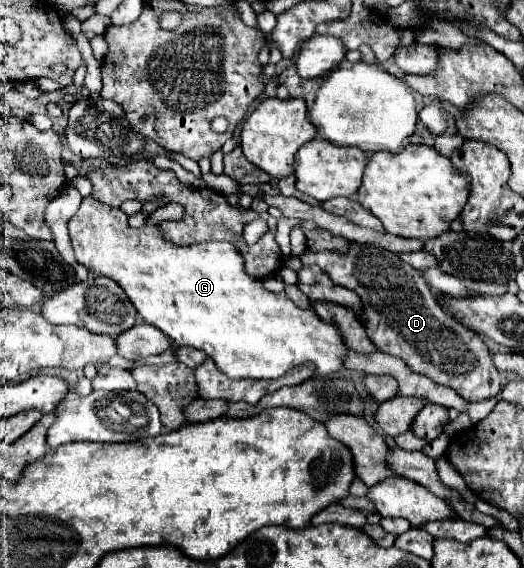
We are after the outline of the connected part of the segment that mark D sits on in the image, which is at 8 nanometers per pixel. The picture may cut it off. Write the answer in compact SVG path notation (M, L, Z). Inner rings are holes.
M354 241L346 253L306 251L300 261L302 265L318 265L336 285L354 291L362 299L362 325L378 351L400 357L412 371L430 377L434 383L452 387L468 403L500 393L500 373L492 363L488 345L478 333L444 313L424 277L396 253Z

